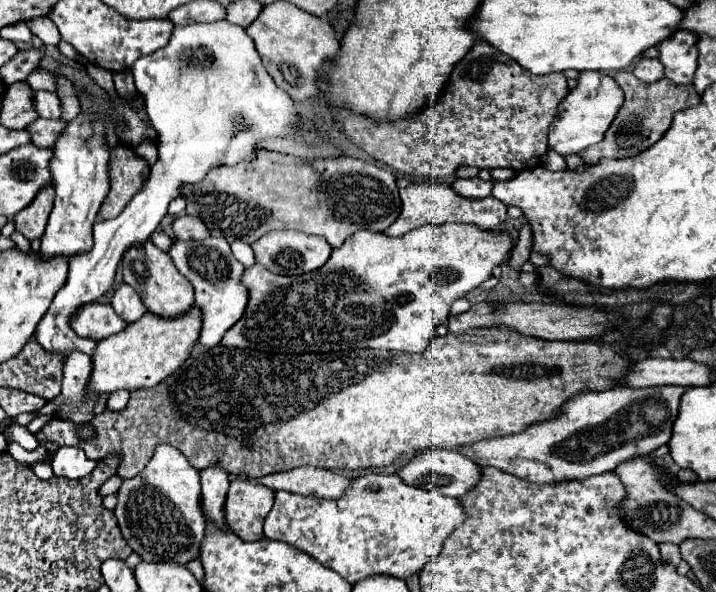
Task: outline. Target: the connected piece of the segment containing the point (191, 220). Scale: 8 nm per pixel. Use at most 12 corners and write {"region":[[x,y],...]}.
{"region":[[183,215],[172,226],[177,241],[205,239],[209,229],[199,217]]}

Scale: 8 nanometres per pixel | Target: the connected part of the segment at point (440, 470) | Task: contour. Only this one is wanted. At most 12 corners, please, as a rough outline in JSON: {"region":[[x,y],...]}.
{"region":[[431,449],[399,471],[409,485],[461,497],[481,467]]}

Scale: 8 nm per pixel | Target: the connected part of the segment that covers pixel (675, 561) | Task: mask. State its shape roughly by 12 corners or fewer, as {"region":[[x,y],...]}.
{"region":[[663,543],[661,557],[669,565],[679,565],[679,547]]}

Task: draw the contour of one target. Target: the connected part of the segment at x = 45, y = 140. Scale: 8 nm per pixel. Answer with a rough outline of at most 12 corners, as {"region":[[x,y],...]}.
{"region":[[37,119],[27,127],[31,143],[53,147],[67,129],[65,121]]}

